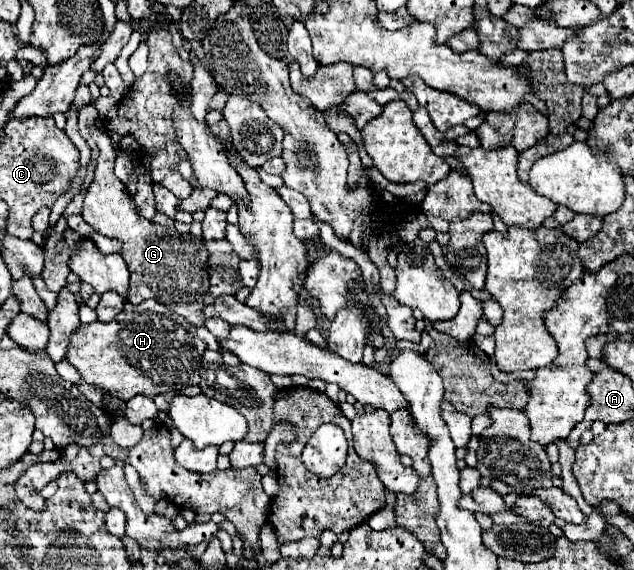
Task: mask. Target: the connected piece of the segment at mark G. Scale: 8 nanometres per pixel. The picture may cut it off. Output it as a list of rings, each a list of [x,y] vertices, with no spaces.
[[[93,126],[91,138],[99,146],[99,162],[95,168],[95,178],[85,196],[81,216],[89,226],[93,226],[93,230],[105,236],[115,236],[123,244],[121,256],[131,272],[127,302],[139,304],[143,300],[153,298],[165,304],[171,312],[187,318],[193,326],[203,326],[205,324],[203,298],[209,292],[209,266],[207,266],[209,252],[205,248],[205,240],[193,236],[191,232],[175,234],[175,228],[163,228],[143,218],[137,212],[135,202],[127,194],[125,184],[113,174],[117,152],[109,136]]]

